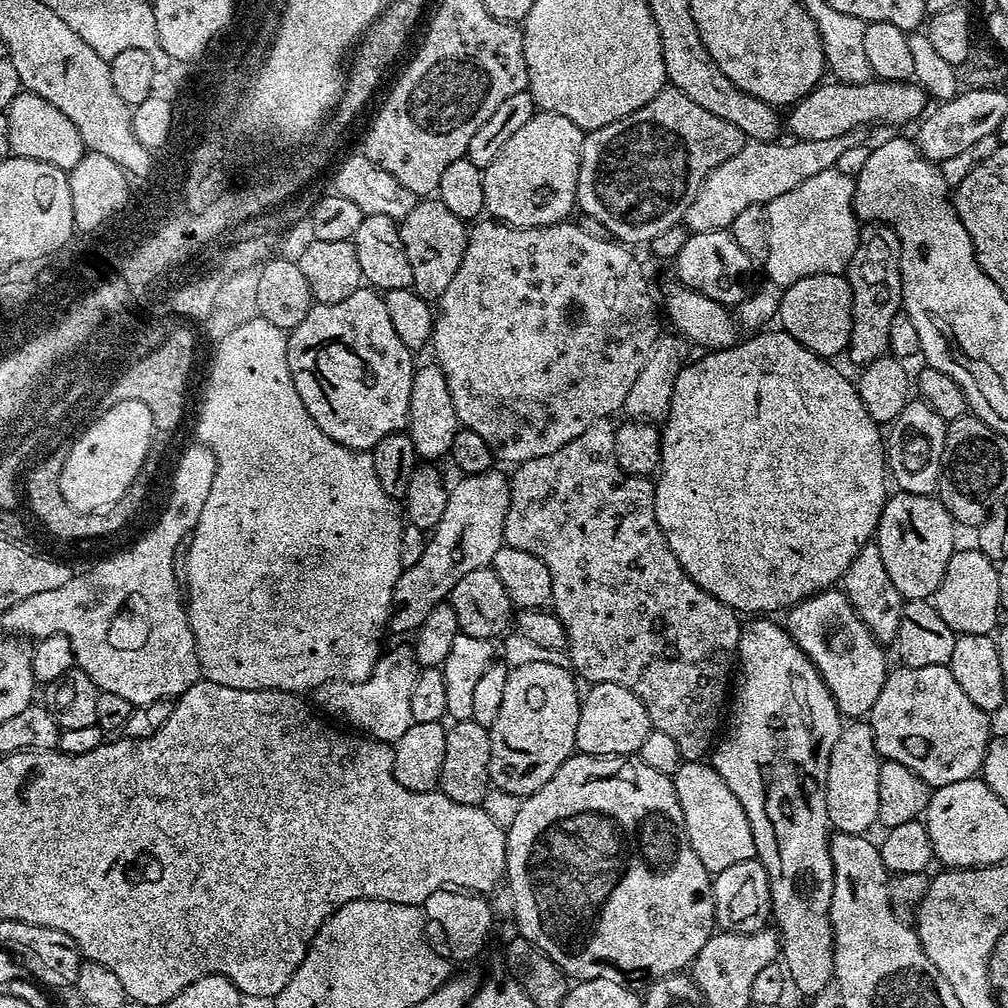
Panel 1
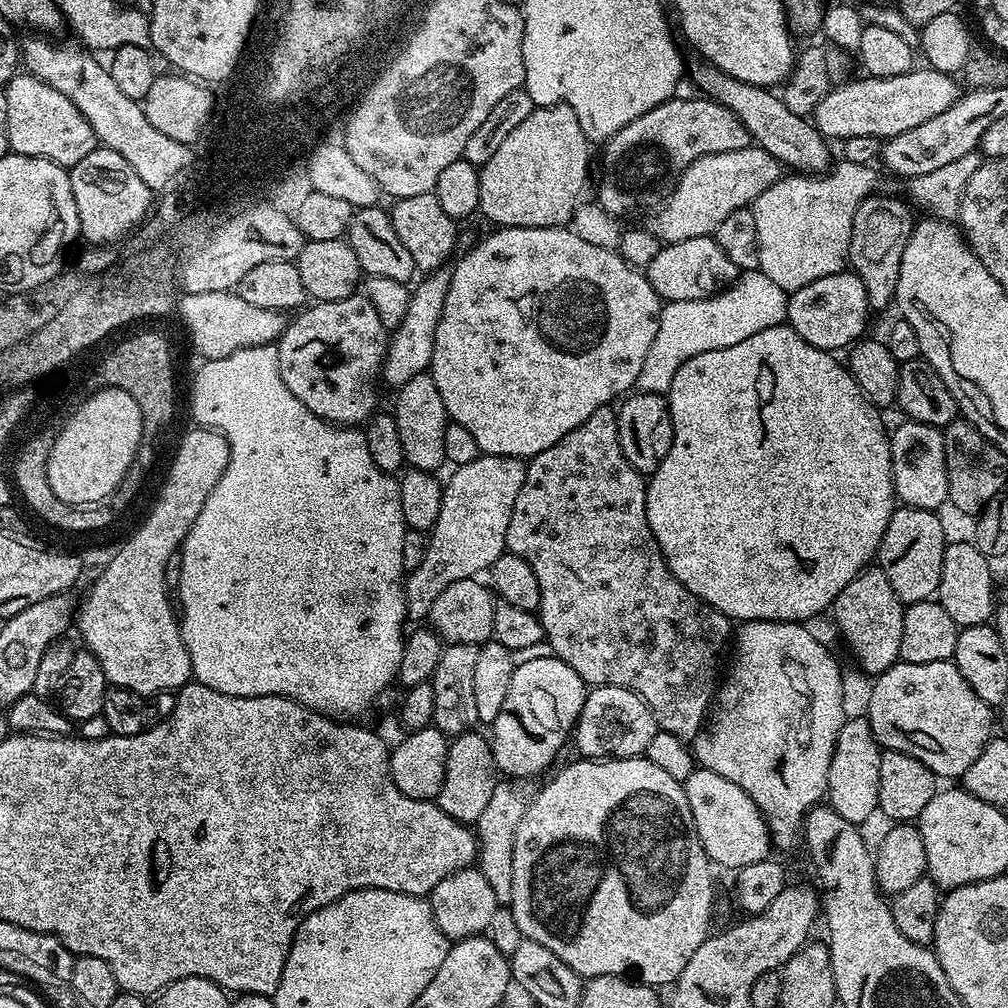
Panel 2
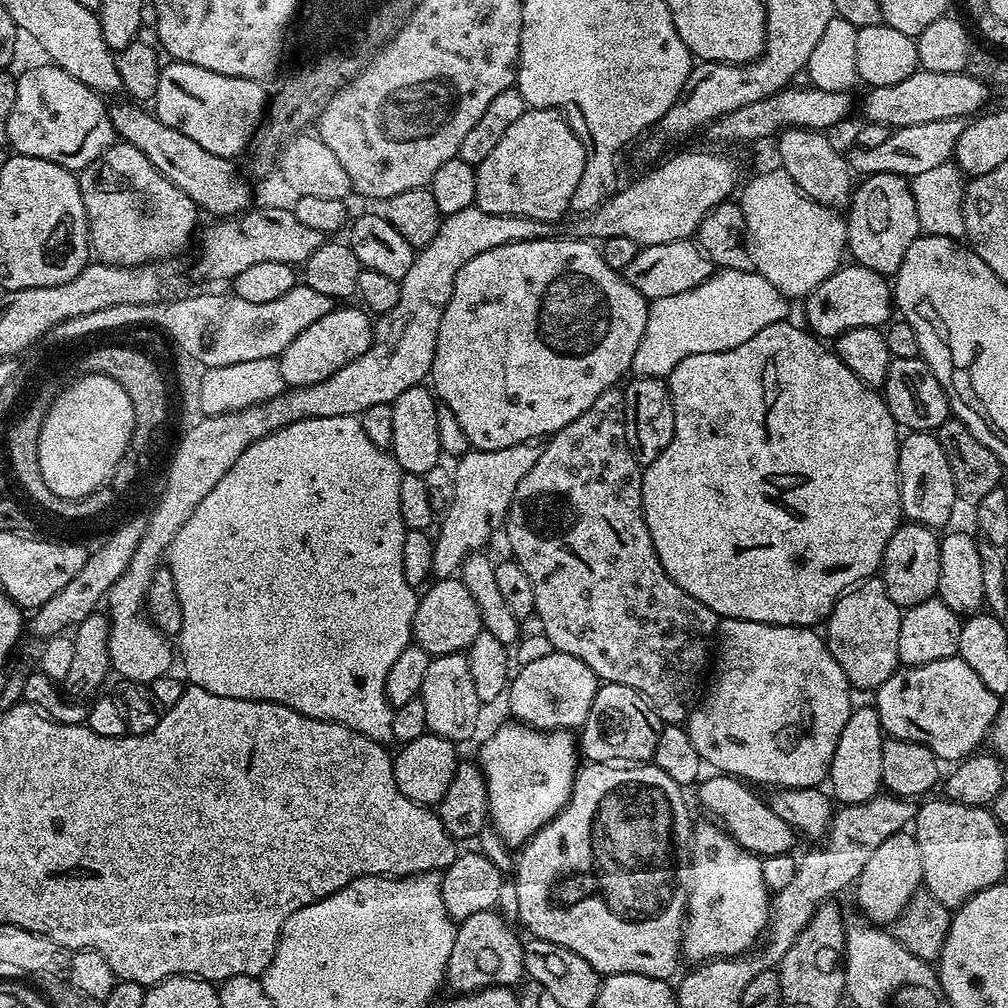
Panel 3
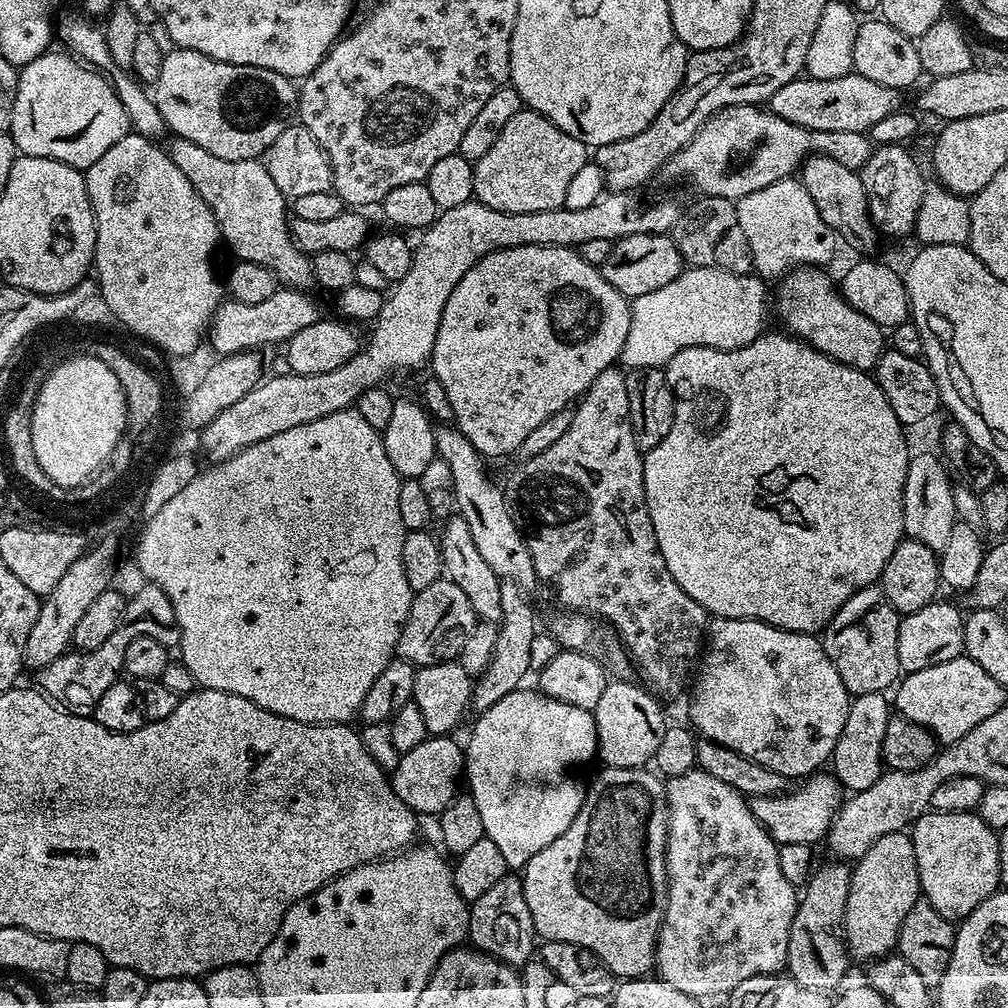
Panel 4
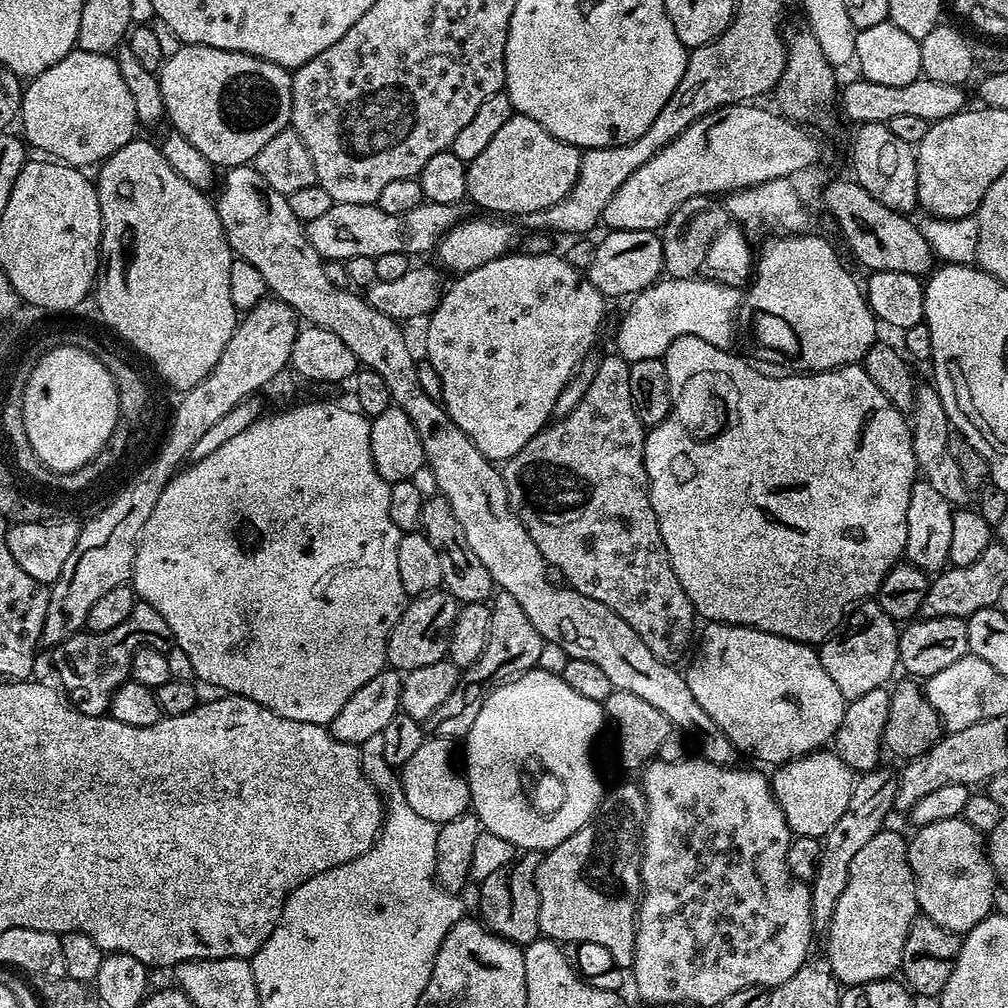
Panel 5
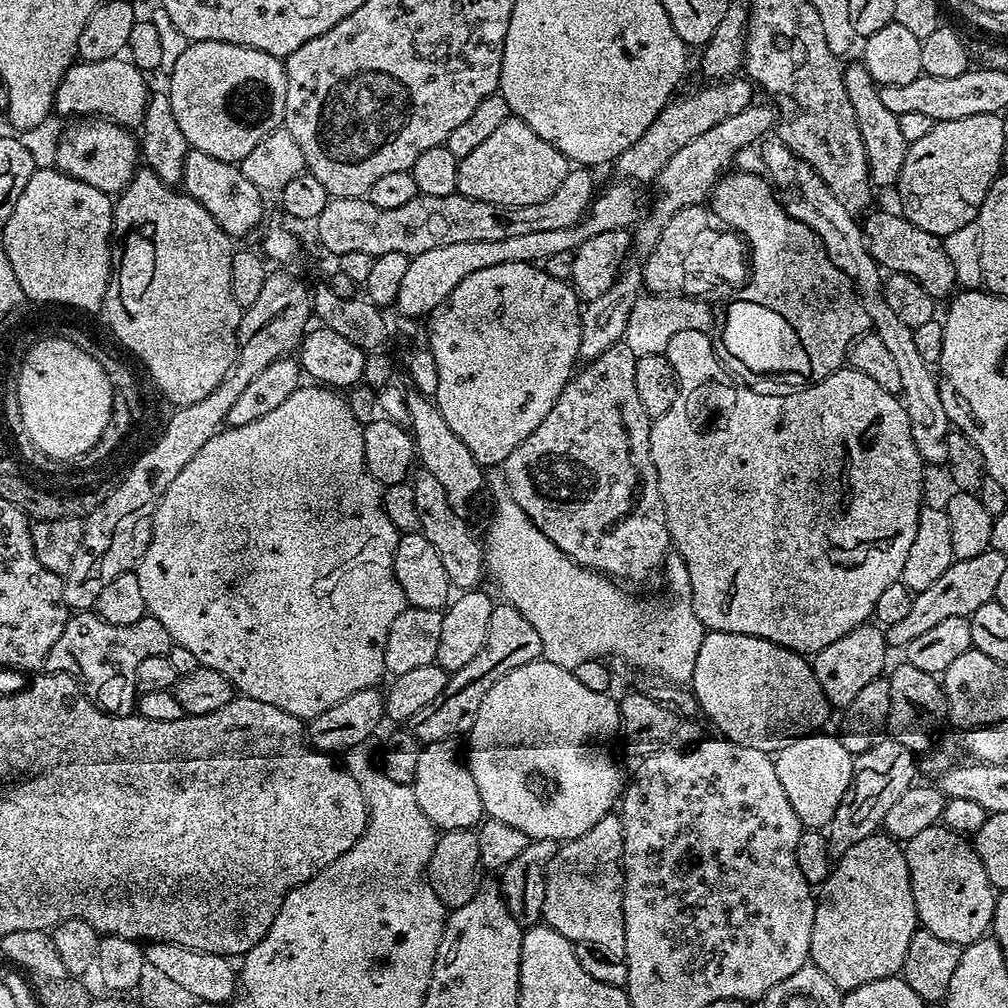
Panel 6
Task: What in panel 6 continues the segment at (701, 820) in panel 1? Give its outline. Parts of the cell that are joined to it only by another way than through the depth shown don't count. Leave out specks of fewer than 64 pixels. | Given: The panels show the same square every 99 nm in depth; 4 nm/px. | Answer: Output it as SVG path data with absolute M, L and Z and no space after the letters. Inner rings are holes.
M817 730L807 736L796 736L774 756L778 782L782 782L782 790L786 790L790 806L794 806L794 814L798 814L801 825L808 830L827 829L852 781L853 753L846 750L839 735L827 736L826 733Z

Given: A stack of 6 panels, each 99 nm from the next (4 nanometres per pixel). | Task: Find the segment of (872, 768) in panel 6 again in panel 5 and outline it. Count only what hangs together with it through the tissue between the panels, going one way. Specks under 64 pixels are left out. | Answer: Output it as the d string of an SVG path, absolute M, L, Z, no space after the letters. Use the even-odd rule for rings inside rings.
M877 766L872 772L865 772L853 783L850 806L846 806L846 814L834 822L834 826L822 837L820 857L818 858L818 874L810 881L812 889L812 922L817 929L827 929L832 920L834 906L838 906L838 898L846 888L846 878L850 878L850 862L854 862L854 854L874 838L885 827L884 819L888 811L893 811L896 798L896 776L888 773L884 766Z

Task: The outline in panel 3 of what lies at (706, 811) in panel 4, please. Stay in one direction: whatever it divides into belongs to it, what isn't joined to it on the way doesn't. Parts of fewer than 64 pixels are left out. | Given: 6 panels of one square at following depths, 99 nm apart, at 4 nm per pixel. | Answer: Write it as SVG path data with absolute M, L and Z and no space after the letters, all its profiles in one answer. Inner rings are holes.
M697 823L692 830L692 858L688 886L688 910L684 918L682 956L685 961L707 962L726 956L743 956L761 943L770 923L770 893L762 878L761 857L756 856L728 835L719 823Z

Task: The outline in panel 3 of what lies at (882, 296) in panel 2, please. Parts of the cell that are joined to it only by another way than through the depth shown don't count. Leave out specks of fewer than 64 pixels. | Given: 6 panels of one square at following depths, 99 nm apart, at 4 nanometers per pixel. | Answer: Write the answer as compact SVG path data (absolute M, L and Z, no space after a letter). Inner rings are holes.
M890 172L863 177L855 185L851 201L847 205L846 223L847 251L851 259L885 278L895 277L896 271L902 266L906 250L910 250L916 237L921 235L918 206L914 206L909 177Z

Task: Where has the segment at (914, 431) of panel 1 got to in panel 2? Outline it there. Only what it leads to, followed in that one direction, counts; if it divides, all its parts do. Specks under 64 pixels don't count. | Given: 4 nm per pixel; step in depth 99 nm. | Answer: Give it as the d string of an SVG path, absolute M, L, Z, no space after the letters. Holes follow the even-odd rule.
M905 419L890 432L892 481L901 505L922 510L940 510L948 504L948 479L943 431L917 420Z

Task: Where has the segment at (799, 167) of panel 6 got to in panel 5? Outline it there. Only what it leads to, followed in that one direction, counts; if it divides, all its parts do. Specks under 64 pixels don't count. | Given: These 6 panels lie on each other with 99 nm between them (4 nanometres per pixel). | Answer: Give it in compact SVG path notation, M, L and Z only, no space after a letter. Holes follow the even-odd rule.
M921 383L916 389L914 406L910 413L910 427L919 475L926 482L930 482L930 486L934 486L934 490L938 490L938 494L942 494L942 498L946 498L948 504L967 505L970 500L970 489L966 486L966 482L962 482L958 462L954 462L954 454L950 454L950 438L954 434L954 429L948 421L946 406L942 406L938 390L931 383Z

